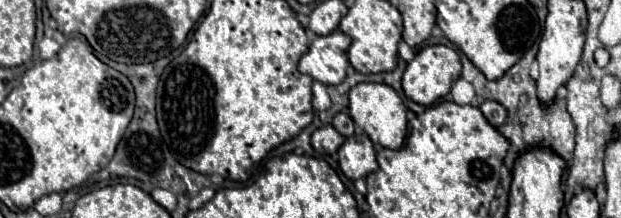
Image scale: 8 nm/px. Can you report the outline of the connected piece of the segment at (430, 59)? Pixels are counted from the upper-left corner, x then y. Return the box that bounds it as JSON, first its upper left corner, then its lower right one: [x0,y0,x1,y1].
[403,46,461,106]

